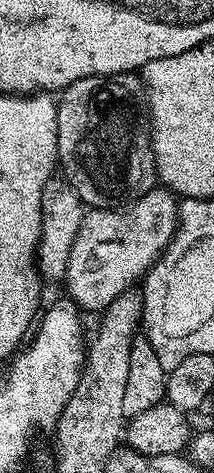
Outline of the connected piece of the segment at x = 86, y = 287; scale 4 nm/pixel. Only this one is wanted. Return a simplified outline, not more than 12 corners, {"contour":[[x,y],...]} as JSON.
{"contour":[[176,194],[91,209],[69,251],[66,296],[98,314],[171,242]]}

